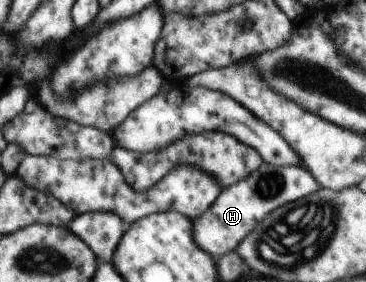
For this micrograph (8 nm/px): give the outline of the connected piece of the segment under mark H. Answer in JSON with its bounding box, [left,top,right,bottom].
[193,165,318,259]

